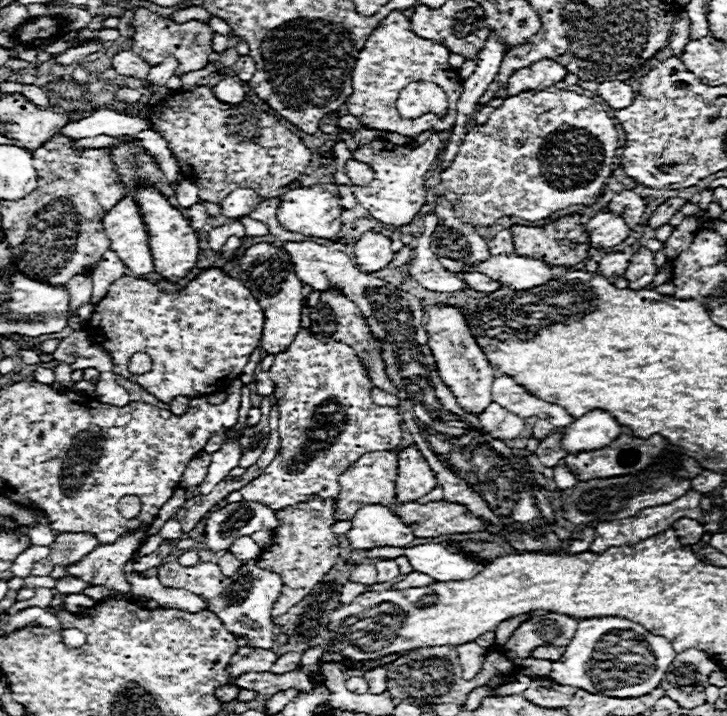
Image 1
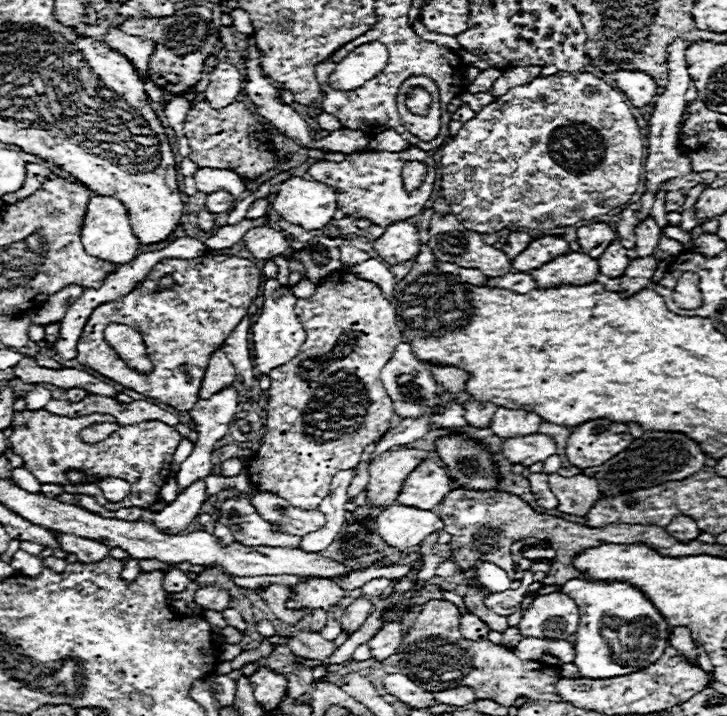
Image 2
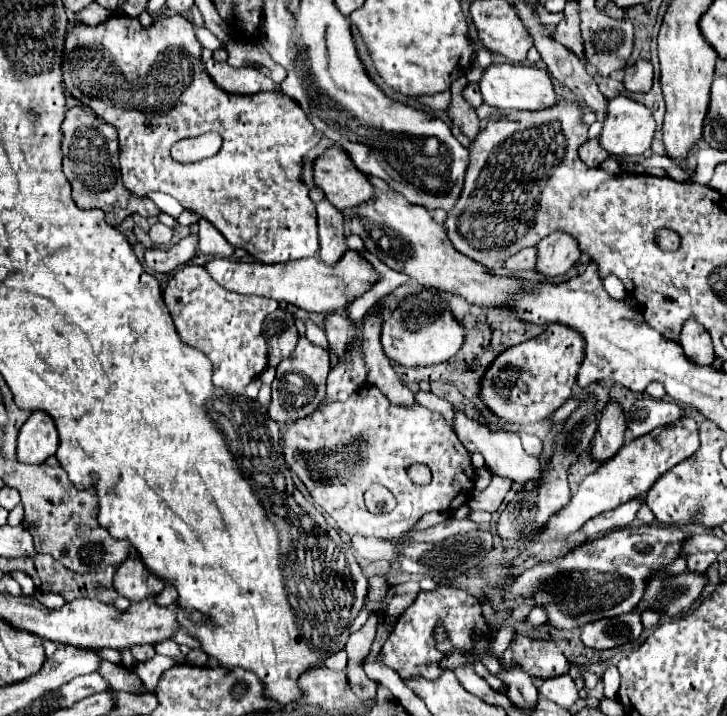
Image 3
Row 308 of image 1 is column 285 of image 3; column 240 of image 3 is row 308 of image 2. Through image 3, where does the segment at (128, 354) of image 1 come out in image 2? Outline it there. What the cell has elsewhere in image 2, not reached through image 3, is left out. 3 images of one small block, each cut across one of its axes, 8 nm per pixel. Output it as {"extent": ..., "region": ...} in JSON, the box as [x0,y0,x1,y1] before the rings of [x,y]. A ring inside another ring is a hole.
{"extent":[78,252,260,412],"region":[[[204,252],[192,260],[166,258],[158,262],[132,292],[114,302],[100,304],[90,314],[78,340],[78,362],[124,388],[156,398],[178,412],[192,410],[198,402],[198,392],[210,356],[222,348],[224,340],[246,316],[248,306],[258,298],[258,288],[260,270],[246,258],[212,252]],[[164,276],[172,276],[174,286],[158,292],[156,286]],[[108,324],[126,324],[142,334],[146,352],[154,364],[154,372],[150,376],[142,376],[126,368],[126,364],[116,356],[104,340],[104,328]]]}

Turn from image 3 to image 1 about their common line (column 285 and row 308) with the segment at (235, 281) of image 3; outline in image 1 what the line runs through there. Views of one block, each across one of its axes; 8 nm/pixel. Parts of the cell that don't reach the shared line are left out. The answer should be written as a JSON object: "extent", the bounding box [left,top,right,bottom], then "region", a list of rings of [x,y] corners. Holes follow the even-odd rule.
{"extent":[238,242,304,354],"region":[[[266,242],[254,244],[242,254],[238,276],[244,280],[244,286],[256,296],[256,300],[260,300],[260,306],[264,308],[266,320],[264,320],[264,332],[260,338],[260,348],[266,354],[284,352],[292,344],[300,328],[302,298],[304,298],[302,282],[296,278],[288,254],[282,248],[276,248]]]}

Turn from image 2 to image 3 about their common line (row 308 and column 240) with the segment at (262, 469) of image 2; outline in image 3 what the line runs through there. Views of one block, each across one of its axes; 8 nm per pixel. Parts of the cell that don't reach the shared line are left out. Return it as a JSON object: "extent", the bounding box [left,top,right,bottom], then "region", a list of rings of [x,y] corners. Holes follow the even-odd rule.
{"extent":[162,264,278,394],"region":[[[186,264],[176,270],[162,292],[162,300],[170,310],[180,340],[204,352],[214,364],[214,384],[218,388],[242,394],[244,388],[266,370],[268,344],[262,336],[262,322],[278,308],[276,300],[226,292],[196,264]]]}

